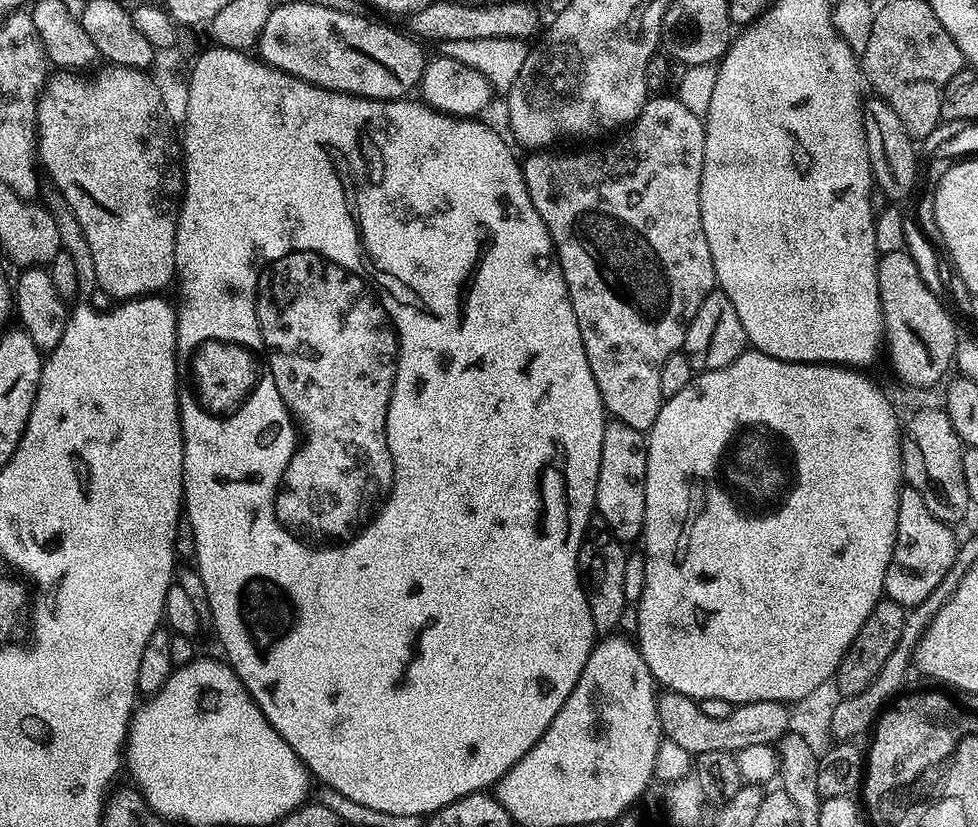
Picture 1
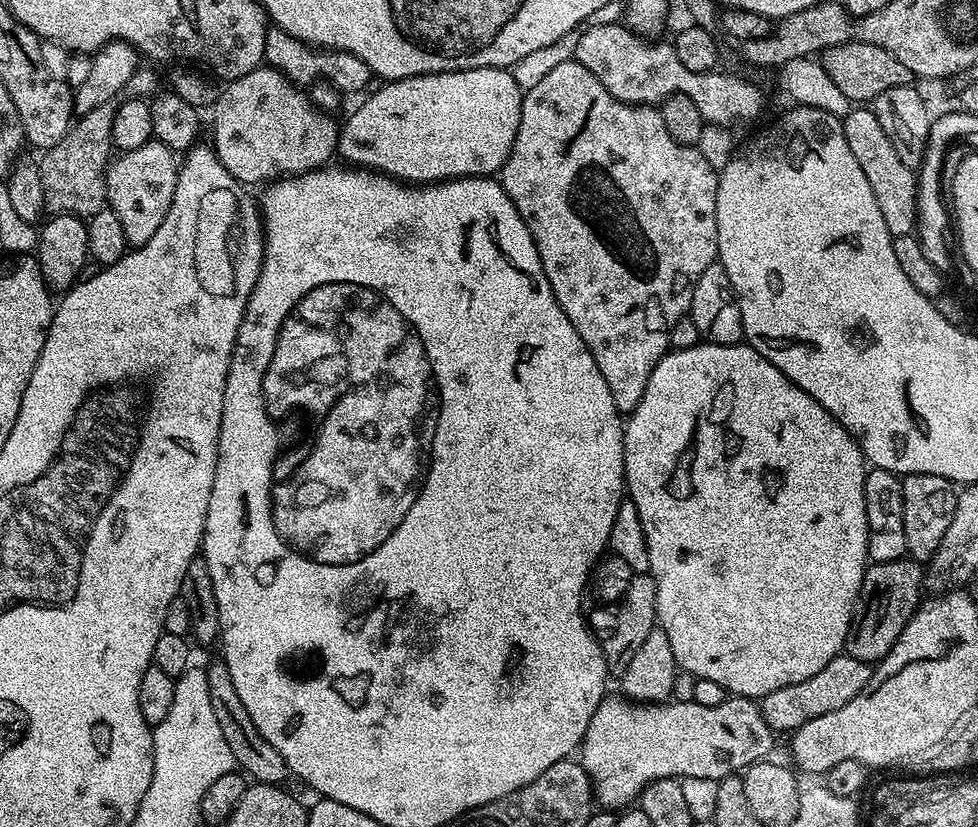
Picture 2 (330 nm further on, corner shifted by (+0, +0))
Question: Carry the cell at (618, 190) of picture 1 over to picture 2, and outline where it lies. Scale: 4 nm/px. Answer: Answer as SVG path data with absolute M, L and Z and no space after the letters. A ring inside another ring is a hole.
M575 58L562 62L538 82L538 86L527 89L523 93L524 101L518 122L518 134L514 138L512 152L506 158L504 167L498 173L498 182L504 192L514 202L522 222L530 230L536 243L538 258L542 262L542 270L546 270L546 278L554 290L554 298L558 306L570 318L570 326L578 330L582 342L594 354L594 362L598 370L602 370L602 378L606 378L606 386L610 386L610 394L614 398L614 406L622 414L631 414L642 402L642 394L646 390L646 382L650 382L650 374L654 366L669 351L668 331L674 322L685 319L689 315L694 286L698 286L698 278L702 278L702 270L706 266L717 263L718 257L718 218L716 217L716 191L718 190L718 172L702 158L699 147L691 144L679 144L670 138L670 130L666 130L666 122L662 122L659 107L643 104L624 104L586 70Z

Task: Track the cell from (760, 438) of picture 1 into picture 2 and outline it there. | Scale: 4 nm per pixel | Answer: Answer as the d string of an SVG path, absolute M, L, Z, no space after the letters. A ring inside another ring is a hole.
M701 342L690 346L690 350L669 350L654 366L650 374L650 382L646 382L646 390L642 394L642 402L627 417L624 426L624 483L627 495L638 510L638 518L642 518L642 530L646 534L646 546L650 554L648 572L656 584L656 618L658 626L666 630L666 638L674 650L674 658L681 669L689 672L689 677L701 680L707 678L710 682L718 682L725 693L734 696L762 698L774 690L782 690L782 686L794 686L794 682L806 682L806 678L814 678L826 662L841 655L848 643L848 632L852 629L852 613L856 611L856 602L860 599L860 587L864 581L864 570L870 561L868 558L868 523L866 522L866 498L864 497L864 473L866 461L863 452L855 438L841 426L823 406L810 394L806 394L793 380L786 378L778 366L771 364L758 350L754 350L746 342L739 344L709 344Z

